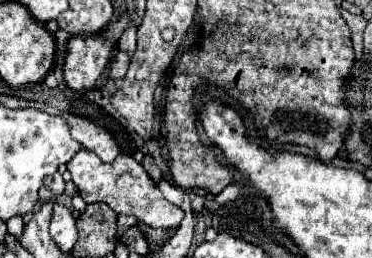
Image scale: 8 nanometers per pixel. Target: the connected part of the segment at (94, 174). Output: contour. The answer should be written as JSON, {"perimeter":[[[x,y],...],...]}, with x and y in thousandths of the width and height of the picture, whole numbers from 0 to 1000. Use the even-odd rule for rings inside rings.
{"perimeter":[[[218,578],[202,609],[180,632],[191,663],[191,694],[212,733],[212,756],[228,787],[288,787],[309,826],[358,833],[379,864],[427,888],[476,888],[492,857],[492,810],[454,787],[433,748],[422,709],[395,678],[395,663],[368,632],[352,601],[315,601],[304,632],[277,632],[255,593]]]}

